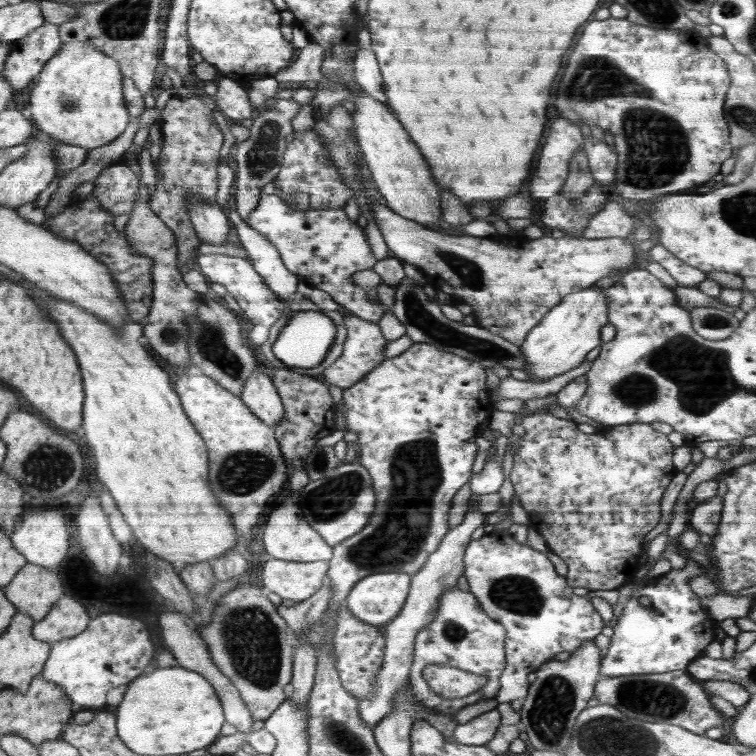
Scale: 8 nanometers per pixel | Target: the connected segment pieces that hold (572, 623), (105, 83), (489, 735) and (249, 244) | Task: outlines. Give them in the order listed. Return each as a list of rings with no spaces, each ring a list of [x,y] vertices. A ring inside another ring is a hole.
[[[494,530],[484,534],[480,539],[470,541],[466,547],[464,558],[464,576],[468,580],[470,593],[479,601],[480,607],[489,618],[497,621],[505,629],[505,668],[500,677],[501,689],[496,694],[498,703],[524,700],[528,694],[528,674],[536,673],[546,662],[554,660],[561,652],[574,653],[584,642],[601,636],[602,629],[609,626],[607,613],[594,608],[588,594],[574,595],[568,586],[566,577],[556,573],[554,565],[546,554],[532,549],[527,544],[520,544],[508,531]]]
[[[87,42],[62,43],[36,76],[26,113],[36,133],[46,134],[60,143],[82,147],[87,151],[113,142],[131,124],[126,109],[123,74],[118,59],[106,55]]]
[[[492,709],[466,724],[458,723],[453,731],[453,740],[464,746],[485,745],[494,737],[499,728],[500,717],[502,716],[500,716],[499,710]]]
[[[240,220],[236,222],[235,228],[243,250],[250,258],[254,270],[262,276],[264,284],[278,296],[278,300],[288,302],[302,280],[286,268],[268,238],[264,238],[246,222]]]

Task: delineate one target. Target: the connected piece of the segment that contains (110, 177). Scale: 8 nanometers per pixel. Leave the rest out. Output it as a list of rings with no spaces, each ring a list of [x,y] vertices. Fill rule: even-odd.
[[[115,162],[106,167],[93,181],[92,195],[98,199],[102,209],[110,211],[114,218],[122,213],[132,214],[132,205],[136,199],[139,178],[130,166],[123,162]]]

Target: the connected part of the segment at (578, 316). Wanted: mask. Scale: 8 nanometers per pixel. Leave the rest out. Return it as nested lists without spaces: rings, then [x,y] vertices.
[[[586,287],[570,293],[552,307],[522,342],[522,355],[526,359],[524,370],[531,373],[529,382],[546,381],[580,365],[591,350],[602,345],[600,330],[608,323],[608,297],[604,289]]]

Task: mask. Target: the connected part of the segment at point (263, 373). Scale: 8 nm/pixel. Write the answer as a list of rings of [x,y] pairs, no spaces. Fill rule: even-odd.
[[[263,367],[254,368],[242,388],[242,402],[266,425],[276,428],[276,423],[284,417],[284,406],[273,386],[273,379]]]

